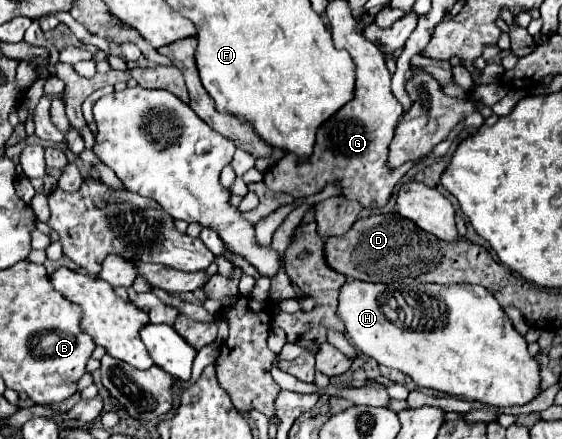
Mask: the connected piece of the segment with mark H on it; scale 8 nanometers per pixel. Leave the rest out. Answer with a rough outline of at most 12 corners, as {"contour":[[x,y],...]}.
{"contour":[[347,280],[349,340],[421,388],[495,408],[539,362],[473,284]]}

